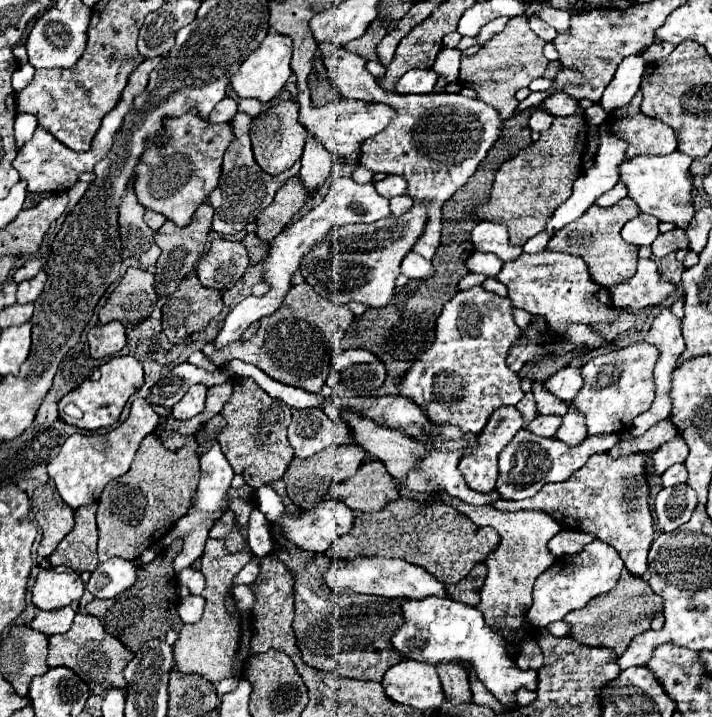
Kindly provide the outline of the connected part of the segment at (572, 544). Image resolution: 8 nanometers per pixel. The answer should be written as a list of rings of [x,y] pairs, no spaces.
[[[560,531],[550,543],[548,543],[548,549],[552,555],[556,557],[562,557],[562,555],[570,555],[570,553],[578,553],[582,551],[594,537],[588,535],[588,533],[574,533],[574,531]]]

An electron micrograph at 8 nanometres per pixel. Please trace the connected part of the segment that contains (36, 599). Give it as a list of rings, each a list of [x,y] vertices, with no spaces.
[[[70,567],[40,569],[36,585],[32,589],[32,603],[44,611],[60,609],[80,599],[84,593],[84,581]]]

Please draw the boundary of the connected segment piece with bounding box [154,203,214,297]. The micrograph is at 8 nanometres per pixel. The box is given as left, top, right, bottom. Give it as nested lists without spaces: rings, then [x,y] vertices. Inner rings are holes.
[[[202,203],[188,227],[176,227],[172,221],[166,221],[156,231],[156,245],[162,249],[158,261],[156,261],[156,275],[154,275],[154,289],[158,297],[168,297],[172,291],[176,291],[178,283],[196,267],[198,259],[204,255],[210,225],[212,225],[212,207],[208,203]]]

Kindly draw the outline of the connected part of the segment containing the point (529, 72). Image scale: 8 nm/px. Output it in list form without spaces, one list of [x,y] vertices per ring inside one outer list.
[[[512,17],[506,23],[506,29],[494,35],[488,45],[484,45],[476,55],[466,55],[460,61],[460,83],[468,89],[474,89],[478,99],[492,105],[502,121],[508,121],[514,115],[518,101],[514,99],[516,91],[528,87],[530,81],[542,77],[548,65],[544,57],[544,39],[540,39],[530,27],[526,17]]]

